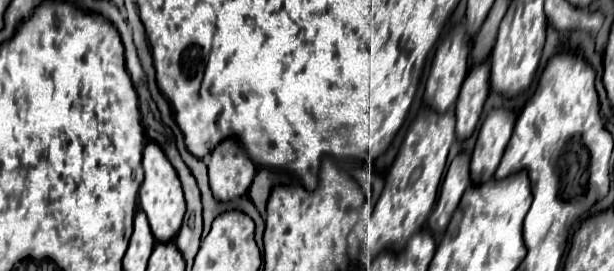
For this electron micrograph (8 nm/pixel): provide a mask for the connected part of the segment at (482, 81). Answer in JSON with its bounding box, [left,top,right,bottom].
[455,61,489,139]

